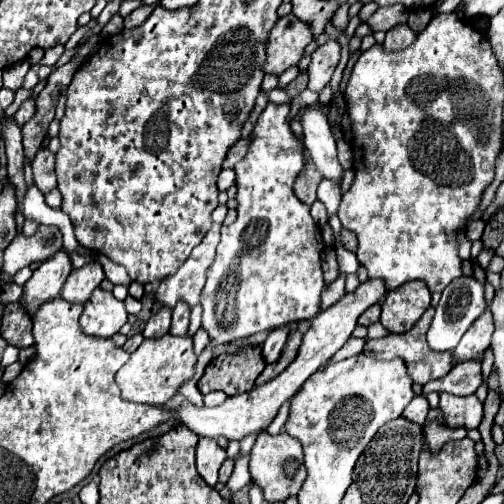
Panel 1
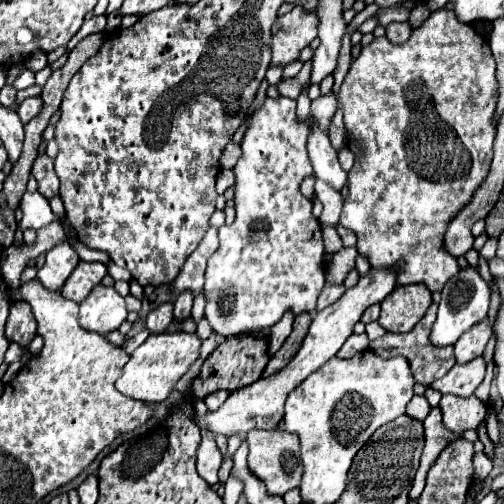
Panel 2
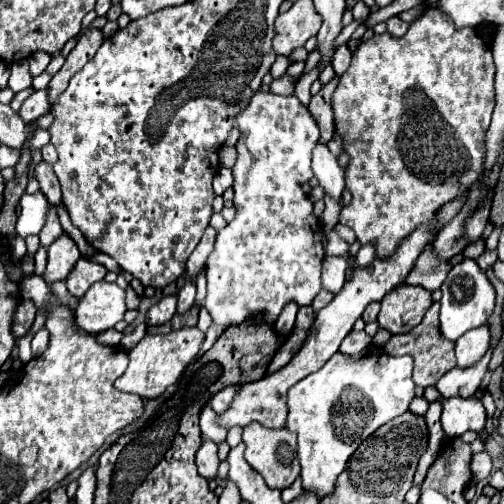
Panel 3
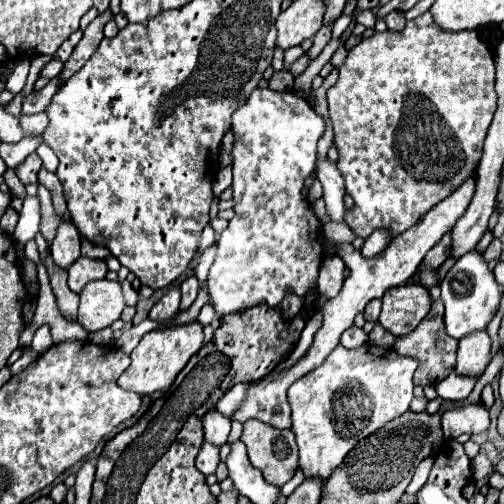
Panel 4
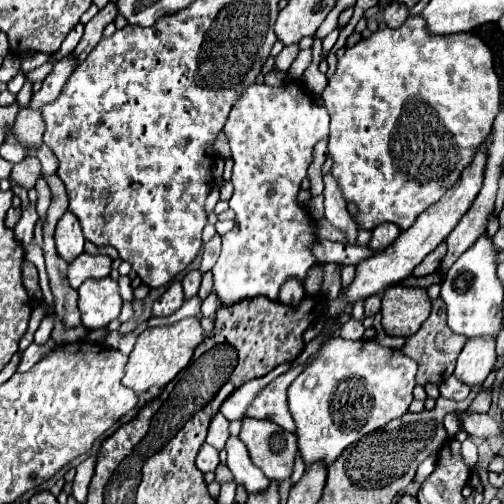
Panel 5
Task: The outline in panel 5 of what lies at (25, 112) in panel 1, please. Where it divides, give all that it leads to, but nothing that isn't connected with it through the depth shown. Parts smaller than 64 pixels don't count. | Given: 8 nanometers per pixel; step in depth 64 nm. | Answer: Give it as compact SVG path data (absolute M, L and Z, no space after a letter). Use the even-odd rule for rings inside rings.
M72 54L60 58L60 60L54 64L52 72L42 80L40 92L36 92L36 94L32 96L30 108L38 110L38 108L42 108L44 104L56 100L56 98L62 94L68 78L70 78L70 74L76 70L76 66L78 66L78 64L76 64L76 60L74 60Z

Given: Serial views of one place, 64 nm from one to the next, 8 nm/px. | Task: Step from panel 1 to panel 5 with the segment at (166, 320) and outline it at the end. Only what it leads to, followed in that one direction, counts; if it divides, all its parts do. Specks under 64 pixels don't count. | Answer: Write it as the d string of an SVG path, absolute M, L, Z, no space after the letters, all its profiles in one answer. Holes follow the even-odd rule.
M172 282L170 288L154 302L152 316L170 316L174 314L184 302L184 288L180 282Z

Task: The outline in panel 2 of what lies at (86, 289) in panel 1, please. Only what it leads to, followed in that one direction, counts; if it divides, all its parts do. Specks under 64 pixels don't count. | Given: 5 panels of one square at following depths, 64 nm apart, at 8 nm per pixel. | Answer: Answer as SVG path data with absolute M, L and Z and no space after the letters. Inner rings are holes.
M80 260L80 264L74 268L74 272L68 276L66 284L62 286L62 296L74 302L82 302L90 290L102 282L102 278L106 276L106 266L100 262L84 262Z

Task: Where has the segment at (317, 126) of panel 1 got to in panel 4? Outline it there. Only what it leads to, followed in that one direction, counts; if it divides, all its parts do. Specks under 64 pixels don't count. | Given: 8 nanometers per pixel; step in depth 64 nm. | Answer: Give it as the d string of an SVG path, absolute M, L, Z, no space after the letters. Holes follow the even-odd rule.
M328 160L316 162L316 176L324 186L324 202L326 202L326 214L332 222L344 222L344 180L336 168L336 164Z

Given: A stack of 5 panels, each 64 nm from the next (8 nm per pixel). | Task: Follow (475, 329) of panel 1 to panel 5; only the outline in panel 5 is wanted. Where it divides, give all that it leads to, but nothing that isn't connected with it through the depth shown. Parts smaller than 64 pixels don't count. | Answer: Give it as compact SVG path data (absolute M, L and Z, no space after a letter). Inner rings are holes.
M468 340L464 350L458 356L454 376L468 384L470 388L482 386L488 374L494 370L496 364L496 350L494 340Z

